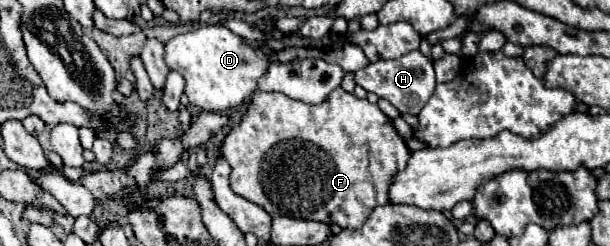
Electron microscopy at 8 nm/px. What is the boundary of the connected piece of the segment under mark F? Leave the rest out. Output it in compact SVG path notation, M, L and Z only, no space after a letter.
M336 87L318 105L308 105L284 93L256 91L244 121L224 139L220 155L232 167L232 191L264 207L270 215L314 219L328 225L336 223L342 229L358 229L378 205L376 187L368 175L368 141L374 133L382 131L392 131L392 165L396 167L392 173L402 171L410 149L378 105L358 99L342 87Z

